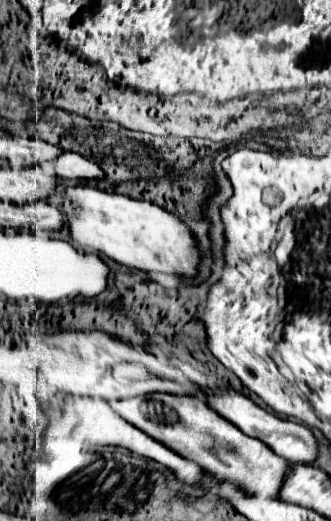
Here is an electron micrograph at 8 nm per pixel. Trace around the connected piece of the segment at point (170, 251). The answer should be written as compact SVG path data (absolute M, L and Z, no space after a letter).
M91 186L67 188L65 198L65 230L79 250L93 252L101 258L109 258L139 270L157 270L173 276L193 276L197 272L197 266L189 266L199 260L195 240L175 214L169 214L151 202L131 200L129 196Z

